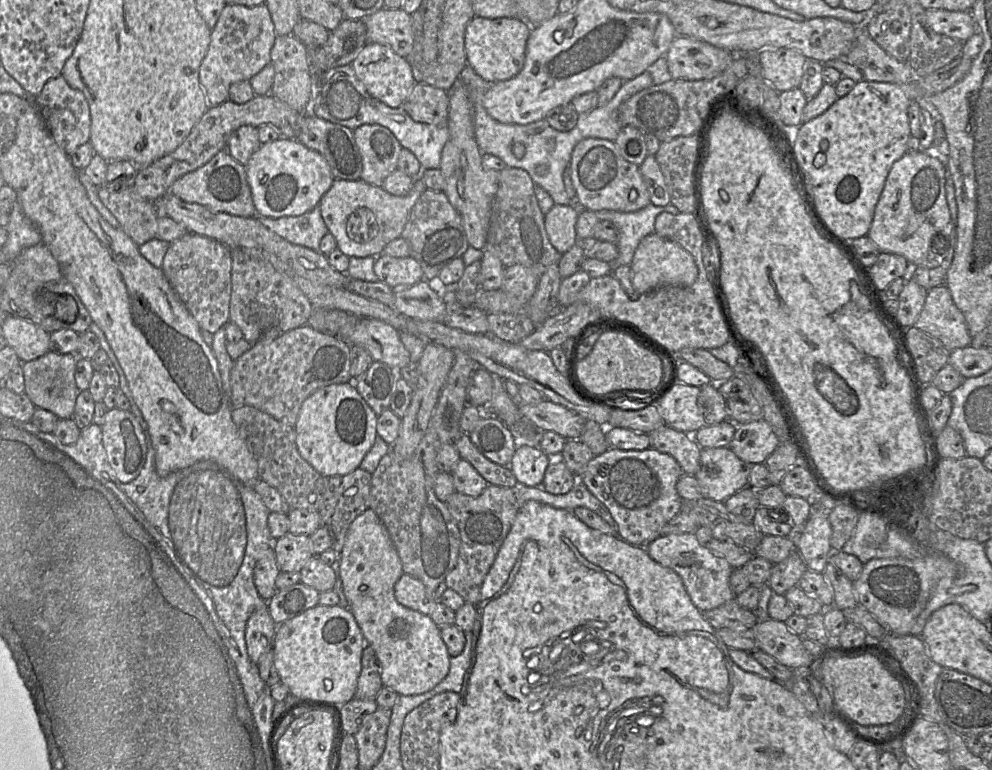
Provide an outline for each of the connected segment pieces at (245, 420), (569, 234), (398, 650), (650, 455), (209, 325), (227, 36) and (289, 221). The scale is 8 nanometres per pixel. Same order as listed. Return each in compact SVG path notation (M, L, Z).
M252 406L233 407L231 417L241 438L257 461L259 479L275 488L290 509L319 512L329 477L319 474L301 457L295 441L295 428Z
M554 204L545 215L545 229L553 247L560 253L566 253L579 242L576 233L578 212L575 205Z
M366 509L350 524L341 551L340 576L348 609L361 629L365 642L376 653L383 687L392 689L398 695L418 695L433 689L447 676L450 656L441 638L440 627L431 617L404 607L396 600L394 587L403 574L401 559L387 528L372 509Z
M611 447L603 454L594 456L577 478L607 507L616 523L616 534L630 544L646 548L661 535L663 526L682 509L683 500L676 490L682 474L681 466L672 456L654 448L625 451Z
M187 233L169 244L161 270L201 329L215 333L229 321L231 249L211 238Z
M265 3L252 7L225 5L211 31L211 41L199 69L199 83L210 106L228 101L229 88L233 83L249 81L271 62L271 50L276 36L271 14Z
M319 204L299 216L258 218L266 228L288 242L312 250L319 250L322 238L329 232Z

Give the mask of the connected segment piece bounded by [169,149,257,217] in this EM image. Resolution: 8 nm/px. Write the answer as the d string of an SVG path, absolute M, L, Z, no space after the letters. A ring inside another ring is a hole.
M226 149L219 151L203 166L178 178L169 192L184 202L197 203L214 212L241 217L257 216L245 166L234 160Z

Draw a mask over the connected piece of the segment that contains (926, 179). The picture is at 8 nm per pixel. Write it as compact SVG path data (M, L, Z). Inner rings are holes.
M926 151L918 152L906 152L900 159L896 160L887 175L883 190L880 194L878 202L874 210L874 216L871 226L867 233L867 236L877 246L880 252L888 252L903 256L911 266L924 266L926 268L938 267L944 259L944 255L947 252L947 245L955 246L955 227L950 217L949 208L946 201L945 182L946 182L946 170L943 165L942 159L935 153L927 153ZM943 243L943 250L937 250L938 244Z

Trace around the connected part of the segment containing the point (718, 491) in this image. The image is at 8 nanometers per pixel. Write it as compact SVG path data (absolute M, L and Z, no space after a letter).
M729 447L701 448L699 469L694 476L702 497L724 502L749 486L753 465L738 458Z

